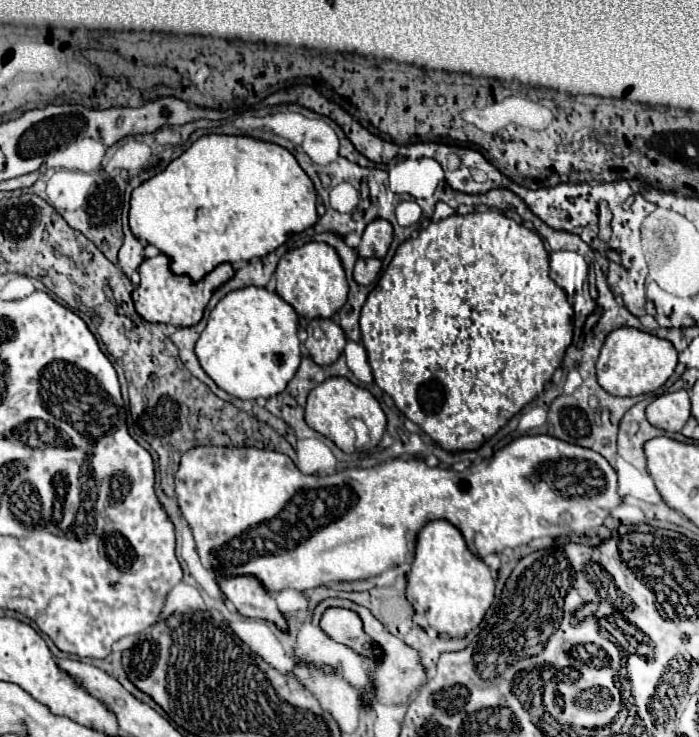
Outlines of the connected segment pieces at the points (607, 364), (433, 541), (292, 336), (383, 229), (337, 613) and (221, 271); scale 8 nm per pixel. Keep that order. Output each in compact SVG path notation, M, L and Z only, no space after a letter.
M637 328L613 330L601 348L597 360L597 380L613 396L639 396L649 394L665 384L677 366L677 350L665 338L657 338Z
M431 520L417 534L415 558L411 564L411 572L407 574L407 600L413 604L415 612L425 614L427 622L443 636L465 636L471 628L479 626L485 612L493 602L495 580L491 576L489 566L471 554L467 548L463 534L447 520Z
M257 286L229 292L211 310L205 330L195 344L203 370L227 394L241 400L281 394L301 364L297 312L281 296Z
M375 218L373 222L367 224L361 244L357 248L361 258L383 258L391 246L393 240L393 228L387 220Z
M327 608L319 620L319 628L335 642L351 648L355 654L361 654L365 650L371 652L373 658L381 658L381 648L371 640L371 636L365 634L363 622L357 612L347 608Z
M159 254L155 258L147 258L145 262L141 262L137 272L141 276L141 282L131 294L137 314L147 322L173 324L173 326L195 326L201 320L213 290L219 288L221 284L225 284L235 274L231 264L225 262L225 264L219 264L215 270L211 270L209 274L205 274L205 278L195 282L189 276L173 274L169 270L169 258L165 254Z

